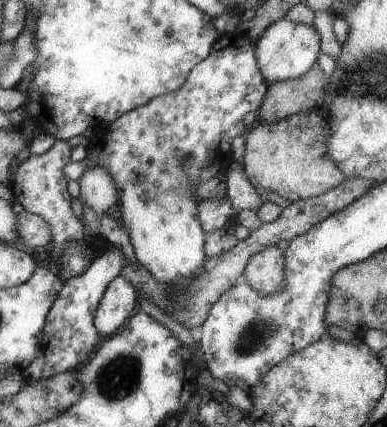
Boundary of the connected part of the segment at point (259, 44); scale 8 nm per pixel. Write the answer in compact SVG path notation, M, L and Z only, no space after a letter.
M287 18L275 21L256 41L256 55L260 70L269 83L288 81L303 77L308 73L319 57L322 56L322 36L315 26L296 23Z

